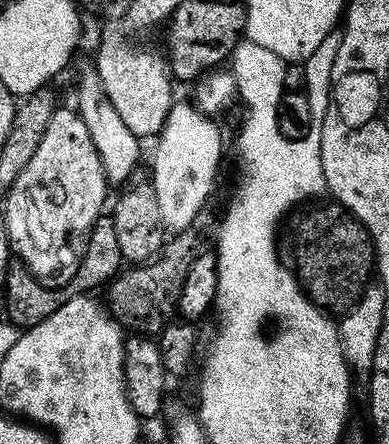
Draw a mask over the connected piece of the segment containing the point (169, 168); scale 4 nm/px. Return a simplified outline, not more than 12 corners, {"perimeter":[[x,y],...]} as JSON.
{"perimeter":[[176,102],[154,148],[167,229],[207,207],[222,132]]}

